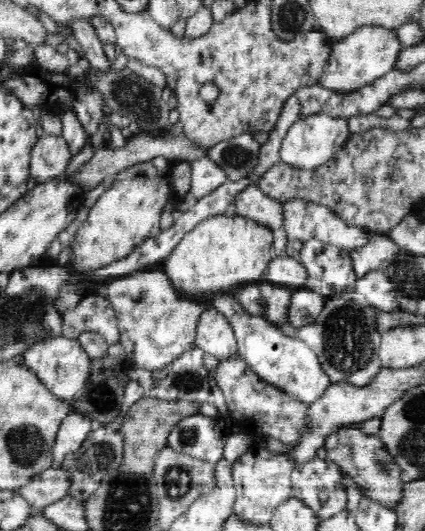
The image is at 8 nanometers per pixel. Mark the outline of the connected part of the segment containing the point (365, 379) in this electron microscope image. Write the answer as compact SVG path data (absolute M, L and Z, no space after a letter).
M339 293L327 298L323 311L314 324L295 329L283 323L274 323L276 328L295 340L300 340L316 353L323 372L330 378L330 383L348 383L362 388L372 383L381 372L379 348L381 334L377 331L375 308L363 297Z

